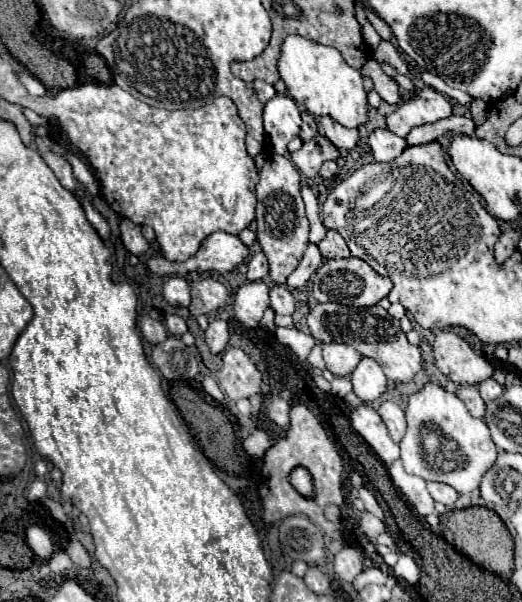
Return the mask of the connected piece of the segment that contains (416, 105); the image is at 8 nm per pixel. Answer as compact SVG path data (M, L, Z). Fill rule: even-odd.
M431 87L417 89L413 99L397 105L395 113L387 117L387 129L399 137L407 137L409 129L423 123L433 123L441 117L449 117L451 109L451 101L443 97L439 91Z

